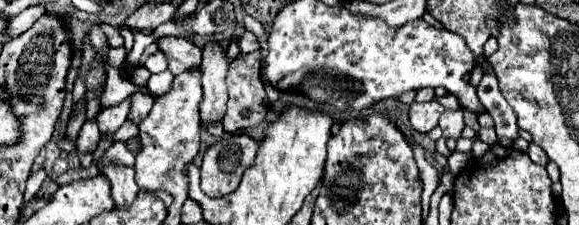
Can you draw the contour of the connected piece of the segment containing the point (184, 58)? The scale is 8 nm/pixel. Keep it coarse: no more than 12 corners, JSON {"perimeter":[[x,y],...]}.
{"perimeter":[[161,37],[169,71],[201,63],[201,49],[183,37]]}

